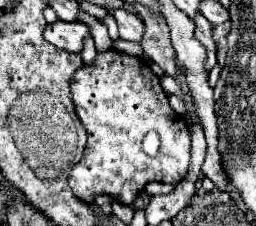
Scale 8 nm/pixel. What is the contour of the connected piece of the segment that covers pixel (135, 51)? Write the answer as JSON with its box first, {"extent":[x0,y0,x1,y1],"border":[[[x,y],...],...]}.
{"extent":[113,39,143,57],"border":[[[119,39],[113,43],[113,48],[119,52],[123,52],[135,57],[141,57],[143,55],[141,45],[136,42]]]}

